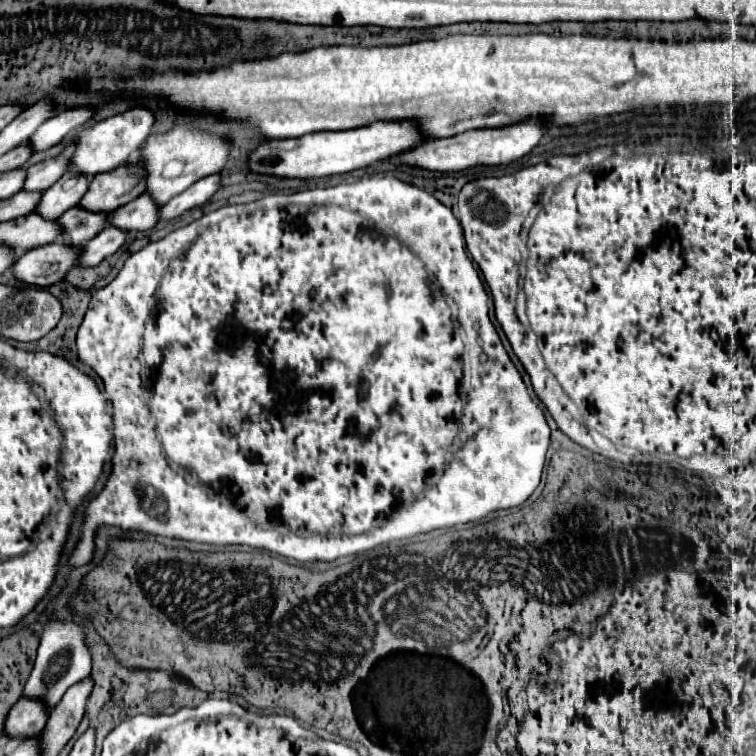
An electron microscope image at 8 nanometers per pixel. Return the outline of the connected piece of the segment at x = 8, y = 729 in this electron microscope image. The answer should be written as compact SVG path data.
M20 698L6 716L4 734L10 738L34 738L46 726L48 712L42 710L42 702L28 702Z

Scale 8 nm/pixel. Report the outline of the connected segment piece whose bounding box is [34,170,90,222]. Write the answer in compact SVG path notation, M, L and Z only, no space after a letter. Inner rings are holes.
M66 170L66 174L62 174L62 178L42 194L34 212L44 220L58 220L66 210L74 208L80 202L82 192L86 192L88 184L88 176L82 176L76 170Z

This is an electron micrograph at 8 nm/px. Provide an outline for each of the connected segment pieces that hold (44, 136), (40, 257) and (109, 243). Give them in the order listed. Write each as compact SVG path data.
M74 108L66 112L58 112L56 116L48 118L26 142L30 144L32 152L48 150L54 144L58 144L66 134L86 126L92 118L94 110L92 108Z
M46 244L22 254L10 268L12 276L28 286L46 288L64 278L64 272L78 262L78 250L66 250L66 246Z
M104 228L98 236L94 236L90 242L82 246L78 266L86 266L86 268L98 266L106 256L112 256L122 246L124 238L126 234L122 234L122 230Z

